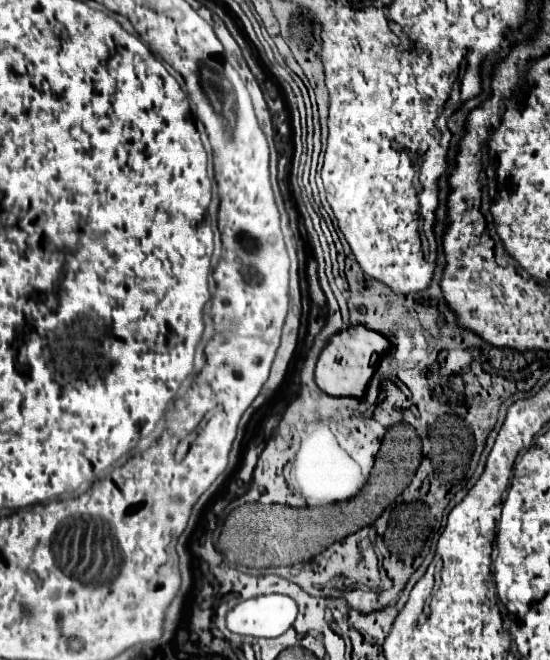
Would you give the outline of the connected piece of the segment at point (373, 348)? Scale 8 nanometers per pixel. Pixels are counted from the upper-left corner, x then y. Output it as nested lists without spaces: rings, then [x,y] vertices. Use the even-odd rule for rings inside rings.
[[[356,325],[356,327],[338,331],[336,335],[330,337],[330,341],[326,343],[326,347],[320,353],[320,359],[318,359],[316,371],[314,371],[316,385],[324,393],[334,395],[334,397],[362,397],[370,377],[376,371],[380,355],[388,347],[390,347],[390,343],[386,337],[382,337],[376,331],[366,329],[364,325]]]

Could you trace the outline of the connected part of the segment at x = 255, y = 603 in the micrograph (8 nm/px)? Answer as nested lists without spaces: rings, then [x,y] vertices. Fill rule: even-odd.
[[[262,595],[232,607],[226,615],[226,629],[248,637],[280,637],[298,615],[294,599],[288,595]]]

